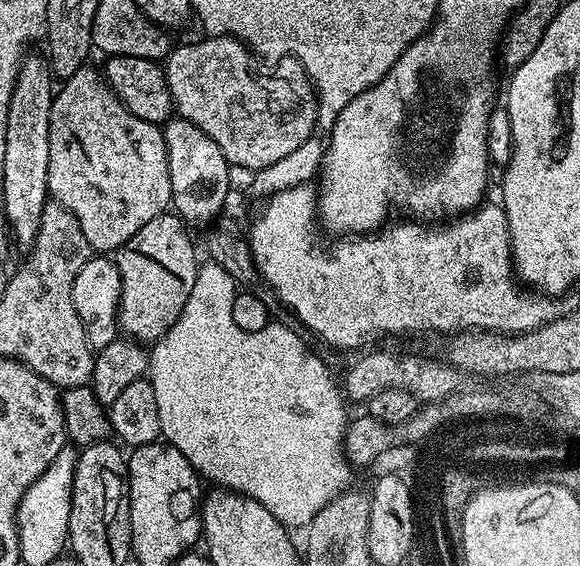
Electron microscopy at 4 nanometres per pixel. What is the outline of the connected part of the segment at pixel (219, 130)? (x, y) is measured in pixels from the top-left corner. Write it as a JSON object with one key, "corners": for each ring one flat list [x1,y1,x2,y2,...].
{"corners":[[208,36,202,40,192,45,176,44,165,58,163,74,169,83,174,112,201,127,201,131,205,131,205,135,209,135,209,139,221,147,221,155,225,155,228,166,236,170,264,169,269,167,269,163,277,163,277,159,285,159,285,155,297,151,301,143,313,136,317,129,319,107,311,80,297,58,280,57,276,64,279,66,272,73,254,73,251,70,253,54,242,41,235,37]]}

